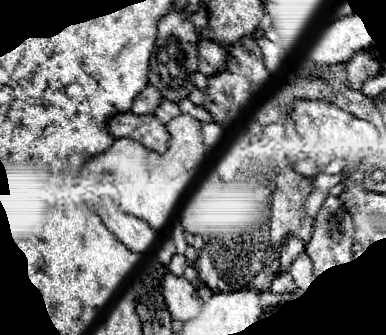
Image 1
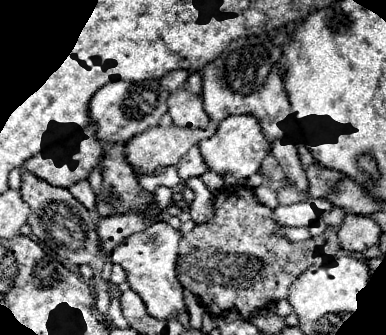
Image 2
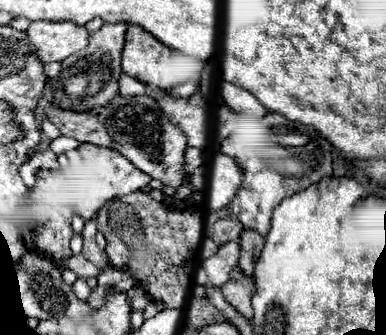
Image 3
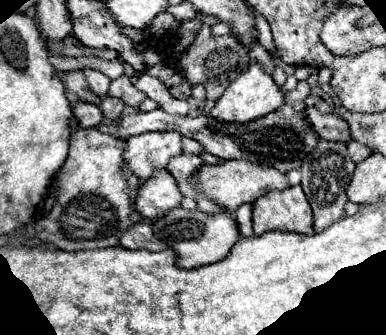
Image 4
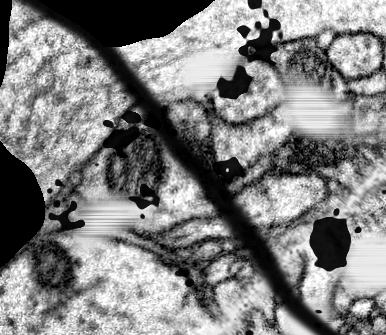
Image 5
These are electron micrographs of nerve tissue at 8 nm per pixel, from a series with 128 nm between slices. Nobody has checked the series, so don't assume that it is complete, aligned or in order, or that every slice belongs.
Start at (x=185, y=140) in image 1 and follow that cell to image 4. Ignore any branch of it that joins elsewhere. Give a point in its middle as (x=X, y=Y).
(x=226, y=185)

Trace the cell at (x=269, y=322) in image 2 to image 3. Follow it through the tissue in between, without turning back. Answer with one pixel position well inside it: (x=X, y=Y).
(x=138, y=299)

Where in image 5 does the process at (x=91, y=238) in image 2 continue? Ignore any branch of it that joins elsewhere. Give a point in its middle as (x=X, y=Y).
(x=304, y=70)

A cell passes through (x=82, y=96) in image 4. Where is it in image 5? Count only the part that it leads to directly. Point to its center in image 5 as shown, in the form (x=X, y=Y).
(x=222, y=268)

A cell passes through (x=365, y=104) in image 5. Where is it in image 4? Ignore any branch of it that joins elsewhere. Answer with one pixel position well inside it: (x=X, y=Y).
(x=330, y=126)

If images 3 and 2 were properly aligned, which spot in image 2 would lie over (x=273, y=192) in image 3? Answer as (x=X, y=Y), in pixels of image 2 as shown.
(x=274, y=108)

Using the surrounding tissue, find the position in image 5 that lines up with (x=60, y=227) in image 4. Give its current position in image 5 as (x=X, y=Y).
(x=95, y=184)

